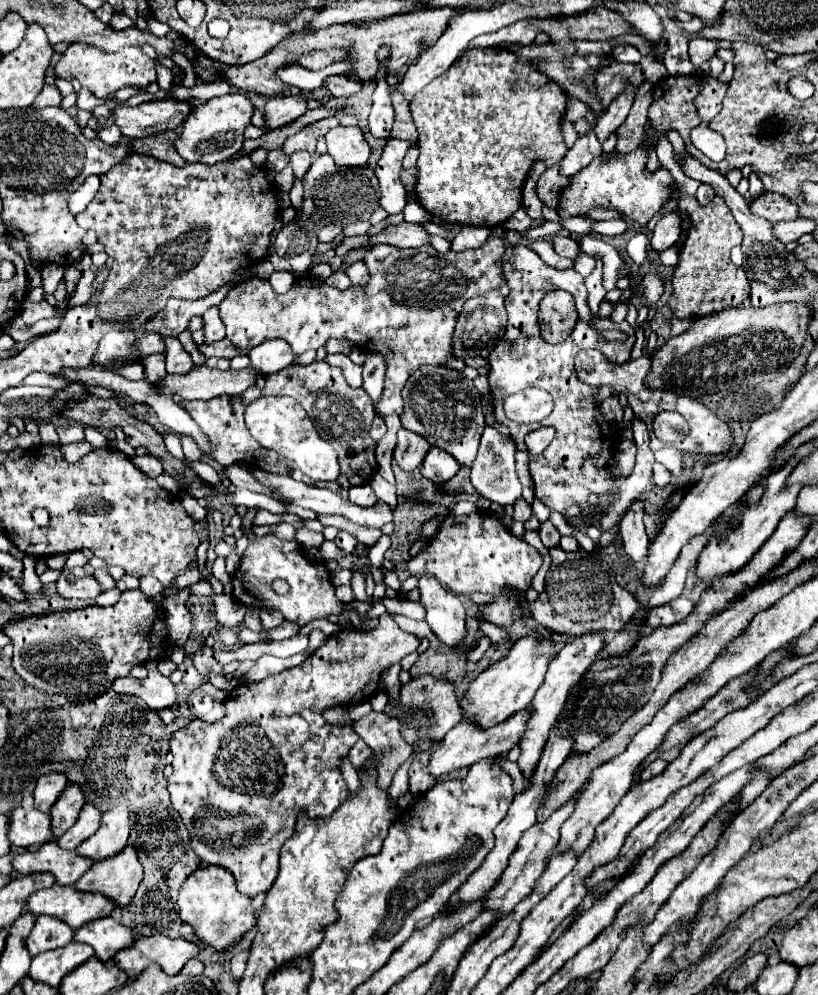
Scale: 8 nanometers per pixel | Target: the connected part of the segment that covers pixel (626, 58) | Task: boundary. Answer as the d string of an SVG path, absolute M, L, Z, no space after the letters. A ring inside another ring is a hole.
M618 44L614 48L614 58L618 62L640 62L642 54L634 46L630 46L630 44Z

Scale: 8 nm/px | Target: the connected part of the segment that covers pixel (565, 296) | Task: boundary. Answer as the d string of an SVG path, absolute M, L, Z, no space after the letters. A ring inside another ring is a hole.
M552 292L540 302L538 324L542 328L544 340L556 344L570 336L576 324L576 306L568 292Z

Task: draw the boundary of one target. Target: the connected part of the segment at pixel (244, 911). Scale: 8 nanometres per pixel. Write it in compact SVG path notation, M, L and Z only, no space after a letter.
M214 864L198 866L184 880L178 896L178 906L180 906L180 918L194 928L196 936L202 942L214 946L216 950L232 946L238 936L250 932L256 926L252 900L236 888L236 878L232 876L232 872L228 872L222 866Z

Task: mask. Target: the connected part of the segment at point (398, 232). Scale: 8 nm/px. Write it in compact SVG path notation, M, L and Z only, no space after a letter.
M402 222L398 226L386 226L380 234L370 238L370 244L390 244L396 248L420 248L428 244L430 234L420 224Z

